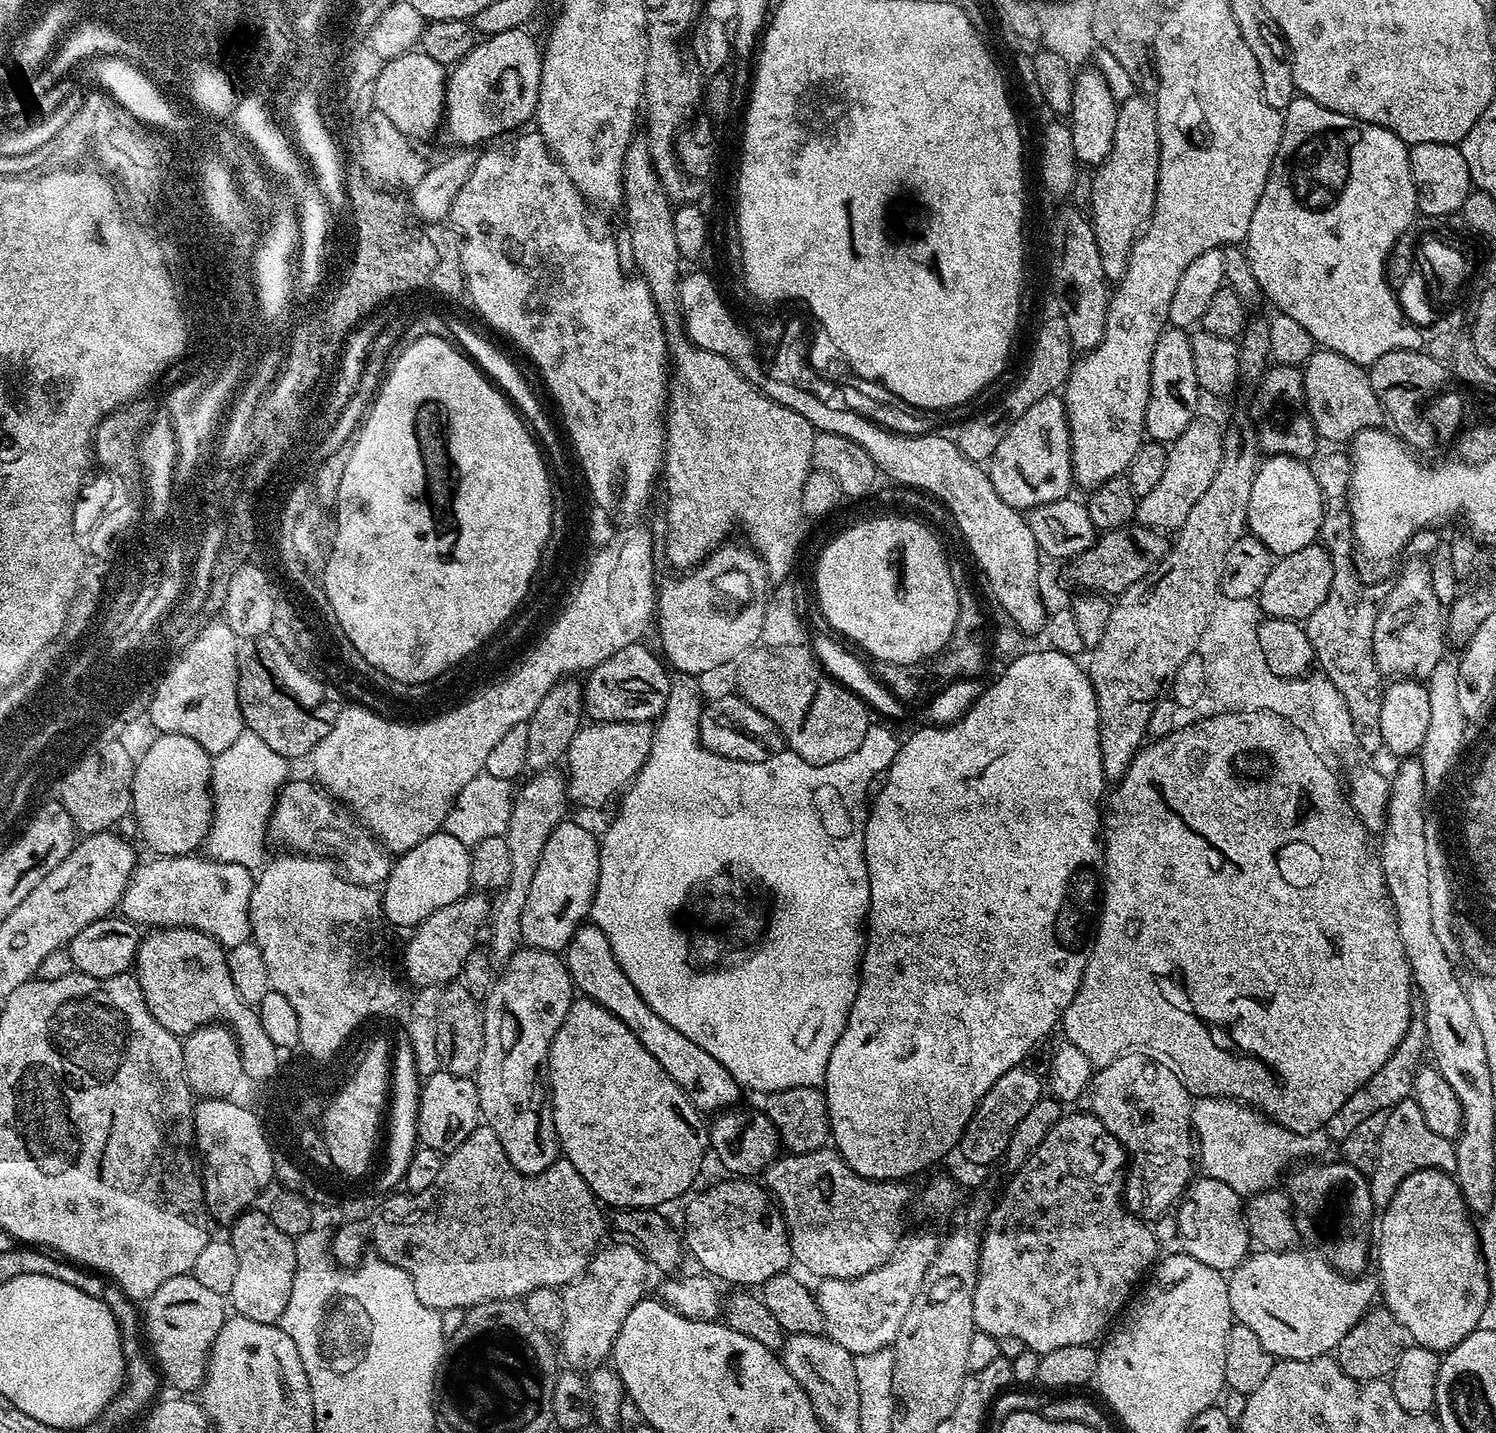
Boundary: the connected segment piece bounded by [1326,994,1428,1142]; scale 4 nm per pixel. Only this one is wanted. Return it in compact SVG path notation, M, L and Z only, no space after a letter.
M1416 994L1412 997L1412 1016L1408 1019L1408 1029L1402 1040L1398 1042L1398 1046L1392 1051L1391 1058L1369 1078L1364 1087L1350 1094L1350 1098L1346 1098L1346 1102L1342 1102L1342 1106L1338 1106L1334 1114L1330 1114L1326 1125L1326 1135L1329 1141L1343 1142L1365 1118L1370 1118L1370 1114L1387 1112L1398 1102L1409 1099L1412 1096L1412 1083L1416 1077L1416 1069L1421 1067L1423 1060L1420 1059L1423 1056L1425 1059L1427 1046L1424 997Z

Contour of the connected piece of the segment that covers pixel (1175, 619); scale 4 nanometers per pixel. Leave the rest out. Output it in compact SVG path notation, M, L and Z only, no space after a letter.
M1236 412L1223 429L1224 445L1222 446L1222 462L1218 462L1218 474L1214 474L1214 482L1202 493L1202 498L1194 502L1190 514L1186 514L1186 522L1175 533L1174 543L1168 553L1134 586L1130 586L1112 604L1110 622L1106 622L1106 634L1091 649L1087 657L1086 671L1092 681L1092 689L1096 695L1098 718L1100 719L1100 749L1102 750L1102 770L1109 781L1119 782L1132 759L1137 756L1149 739L1148 723L1152 707L1161 699L1166 685L1173 674L1190 658L1200 646L1200 639L1208 625L1208 615L1218 600L1220 575L1226 562L1226 554L1230 554L1230 546L1245 535L1250 506L1250 490L1256 477L1257 467L1262 459L1258 424L1244 412Z

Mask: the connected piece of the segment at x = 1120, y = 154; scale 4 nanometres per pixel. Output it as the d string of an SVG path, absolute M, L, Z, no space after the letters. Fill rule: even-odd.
M1130 95L1119 101L1110 154L1092 172L1093 196L1090 207L1092 229L1098 238L1104 275L1118 282L1124 276L1132 243L1151 221L1156 201L1160 143L1156 106L1149 97Z

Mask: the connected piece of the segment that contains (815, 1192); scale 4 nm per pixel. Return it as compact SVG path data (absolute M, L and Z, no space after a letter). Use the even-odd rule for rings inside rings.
M835 1147L819 1148L817 1152L801 1156L781 1155L763 1173L762 1183L784 1213L793 1261L820 1280L853 1280L862 1274L870 1274L887 1262L905 1235L904 1211L912 1196L907 1188L909 1185L898 1180L871 1180L860 1176L840 1157Z

